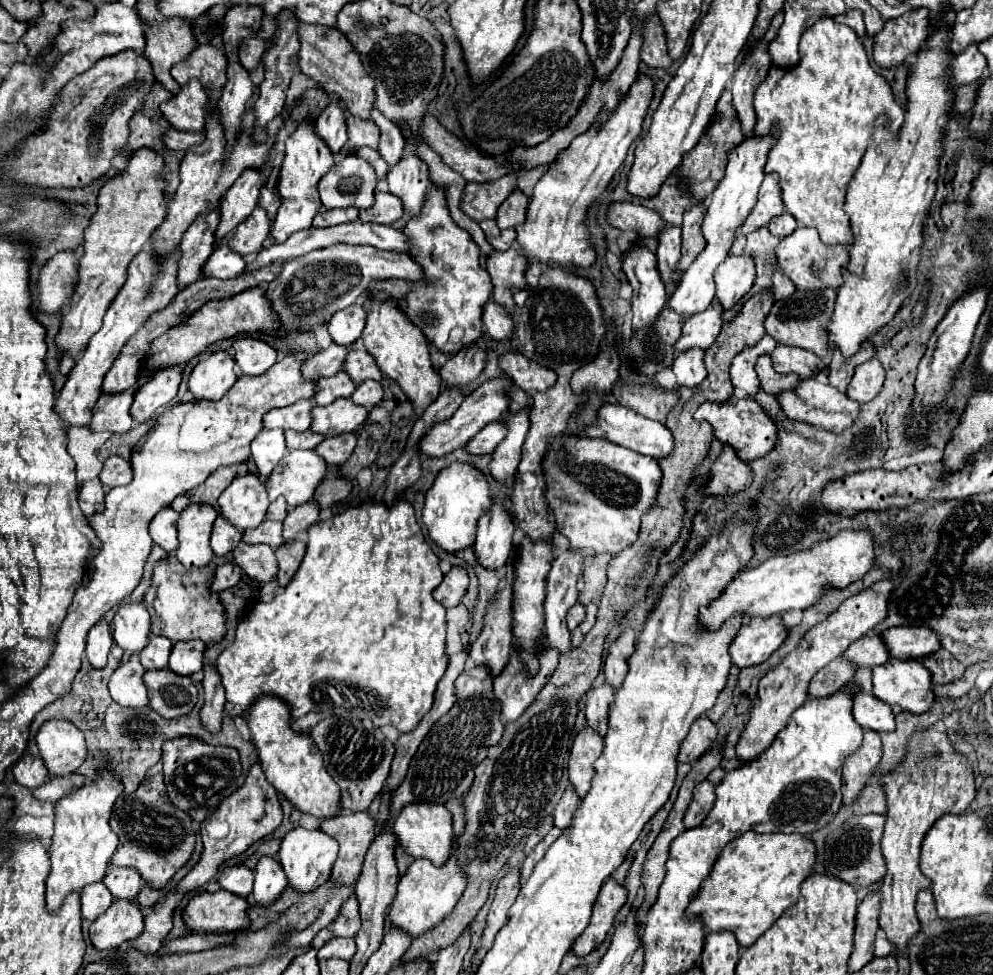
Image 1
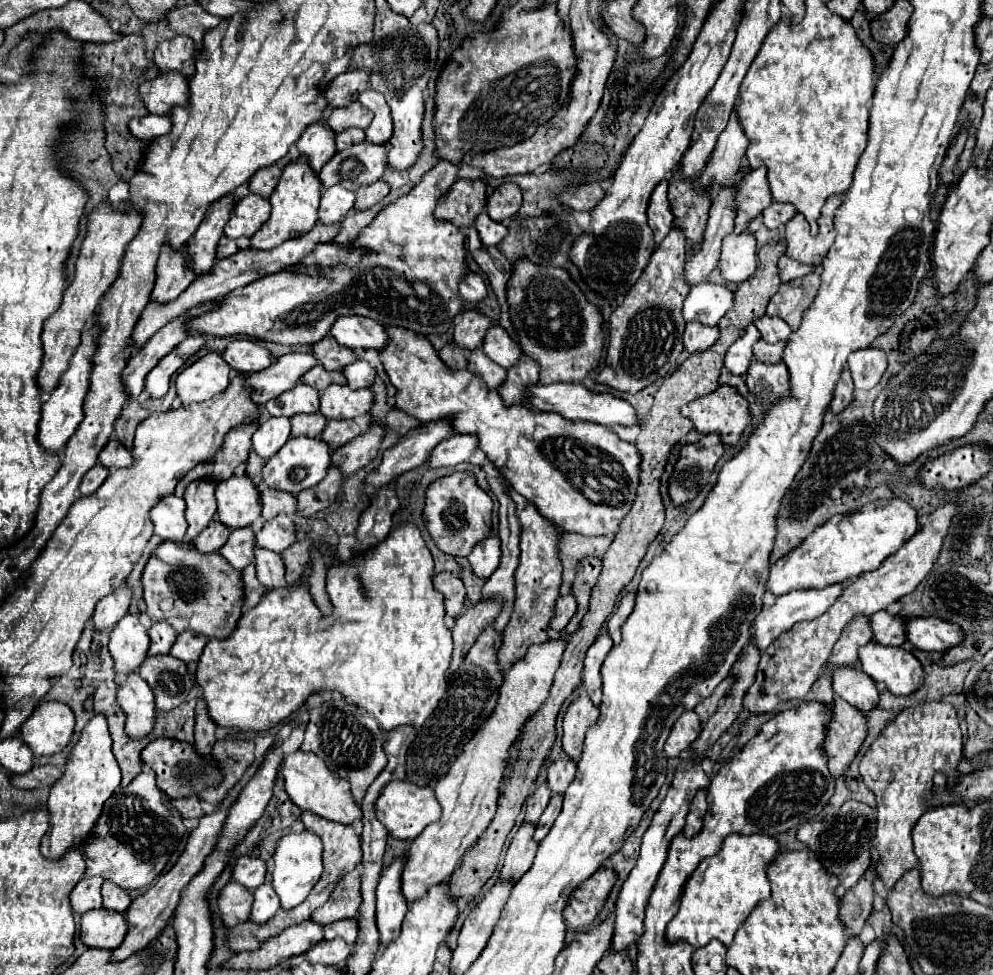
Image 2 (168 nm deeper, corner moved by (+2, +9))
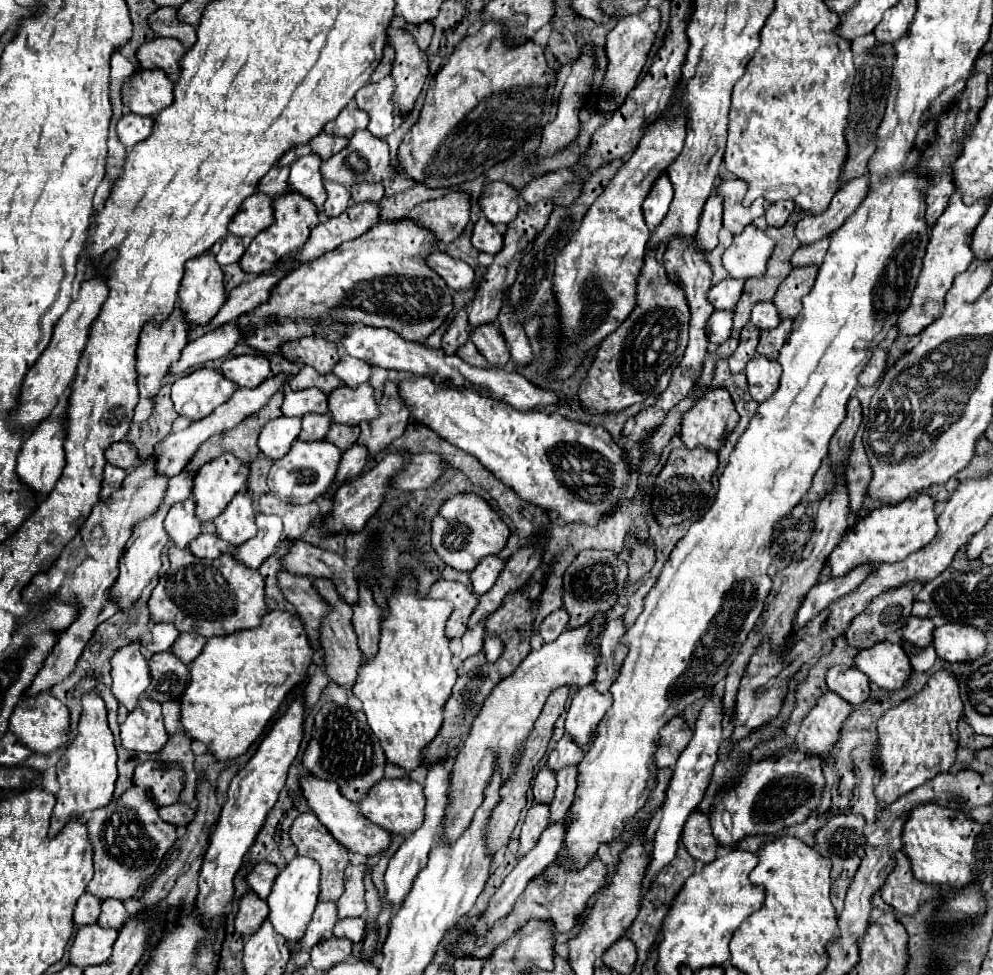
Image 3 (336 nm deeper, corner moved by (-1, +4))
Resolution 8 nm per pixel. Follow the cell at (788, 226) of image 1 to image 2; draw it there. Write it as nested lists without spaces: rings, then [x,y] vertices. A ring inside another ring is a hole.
[[[774,201],[770,207],[764,209],[762,221],[764,221],[764,225],[766,225],[768,229],[778,229],[780,225],[788,223],[794,215],[796,215],[794,205],[790,205],[790,203],[776,203],[776,201]]]

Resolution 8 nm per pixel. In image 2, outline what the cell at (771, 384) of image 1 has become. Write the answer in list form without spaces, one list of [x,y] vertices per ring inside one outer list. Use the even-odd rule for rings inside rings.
[[[762,339],[754,345],[754,357],[762,363],[780,363],[784,353],[784,341],[778,341],[774,345],[764,343]]]

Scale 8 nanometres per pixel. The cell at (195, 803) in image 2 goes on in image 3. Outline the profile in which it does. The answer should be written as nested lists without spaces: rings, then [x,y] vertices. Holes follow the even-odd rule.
[[[177,802],[177,804],[171,804],[171,806],[163,806],[161,808],[161,818],[173,826],[187,826],[195,816],[195,808],[189,806],[189,804],[183,804],[183,802]]]

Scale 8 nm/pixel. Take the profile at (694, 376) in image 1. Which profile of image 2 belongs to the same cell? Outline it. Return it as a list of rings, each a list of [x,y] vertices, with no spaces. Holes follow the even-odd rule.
[[[690,321],[684,331],[684,349],[688,353],[698,353],[708,349],[720,337],[718,325],[698,325],[698,321]]]

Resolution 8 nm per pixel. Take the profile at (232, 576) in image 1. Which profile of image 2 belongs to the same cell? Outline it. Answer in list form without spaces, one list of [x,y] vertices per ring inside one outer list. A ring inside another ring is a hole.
[[[242,527],[234,529],[220,549],[220,555],[236,569],[244,569],[254,561],[254,547],[256,547],[256,537],[252,527]]]

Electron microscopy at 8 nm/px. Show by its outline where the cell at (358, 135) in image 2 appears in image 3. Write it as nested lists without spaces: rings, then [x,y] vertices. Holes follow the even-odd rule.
[[[323,132],[321,136],[313,138],[313,142],[309,142],[309,146],[311,146],[311,150],[317,150],[317,152],[323,156],[323,160],[327,160],[329,156],[337,154],[341,148],[345,148],[345,146],[347,146],[347,138],[329,136],[329,134],[325,134],[325,132]]]

